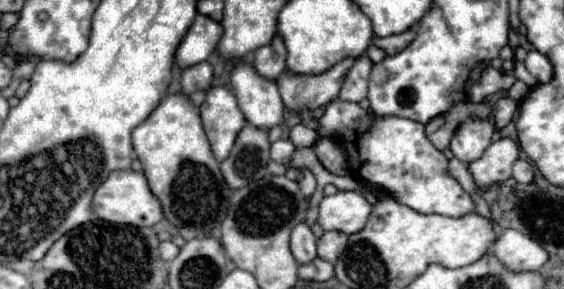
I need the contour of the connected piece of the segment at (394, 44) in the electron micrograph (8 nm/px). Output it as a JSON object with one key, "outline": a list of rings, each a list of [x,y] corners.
{"outline":[[[409,29],[405,33],[399,33],[399,35],[389,35],[389,37],[383,37],[383,39],[373,39],[375,45],[379,45],[381,49],[387,51],[387,55],[397,55],[401,49],[405,49],[409,45],[409,41],[413,41],[415,33]]]}

